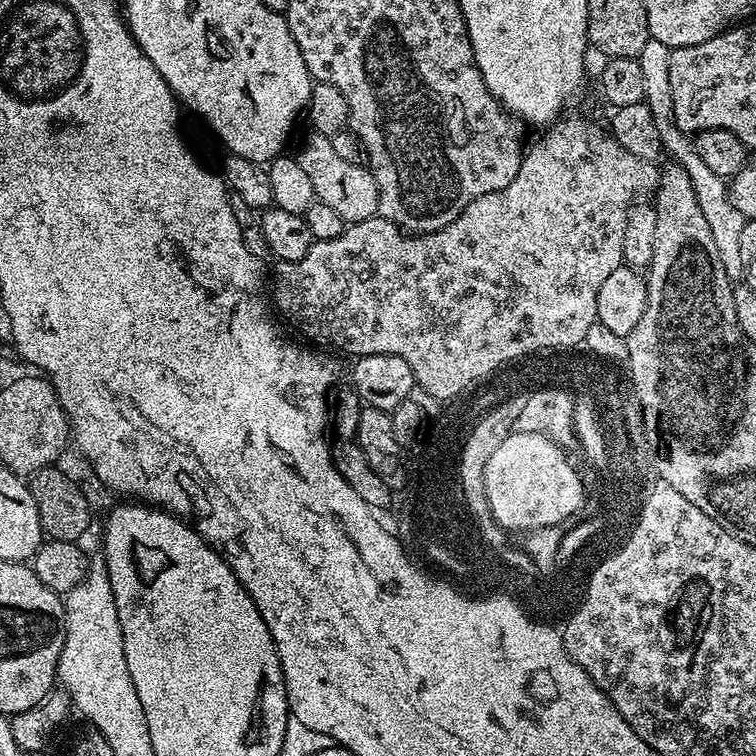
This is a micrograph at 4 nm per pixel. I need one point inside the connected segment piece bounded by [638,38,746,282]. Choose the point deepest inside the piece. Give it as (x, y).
(725, 222)

